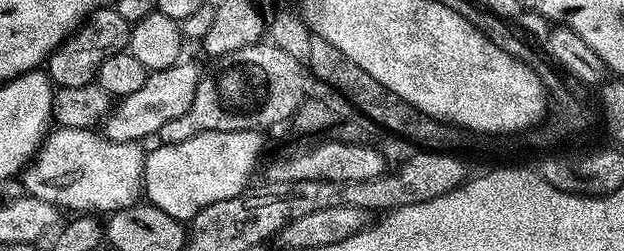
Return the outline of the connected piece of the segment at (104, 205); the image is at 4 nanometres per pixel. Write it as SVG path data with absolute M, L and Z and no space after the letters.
M59 127L51 131L39 147L35 158L23 171L22 180L26 192L40 201L50 203L55 208L68 208L72 211L86 214L111 214L126 207L137 205L143 197L144 168L146 167L146 152L141 143L128 141L112 141L95 129Z

